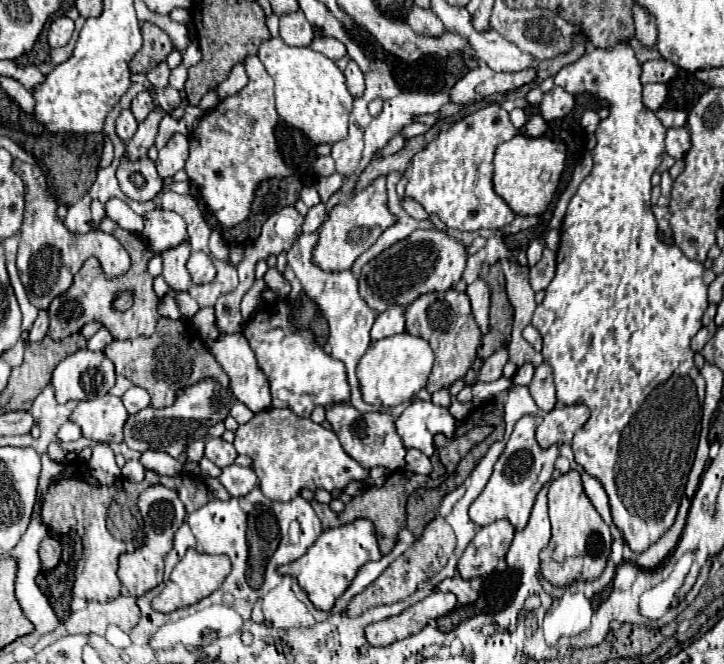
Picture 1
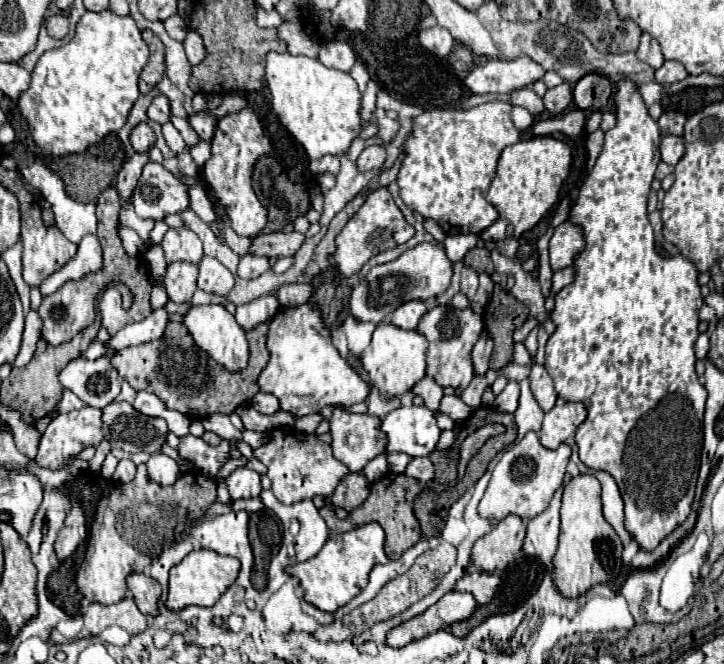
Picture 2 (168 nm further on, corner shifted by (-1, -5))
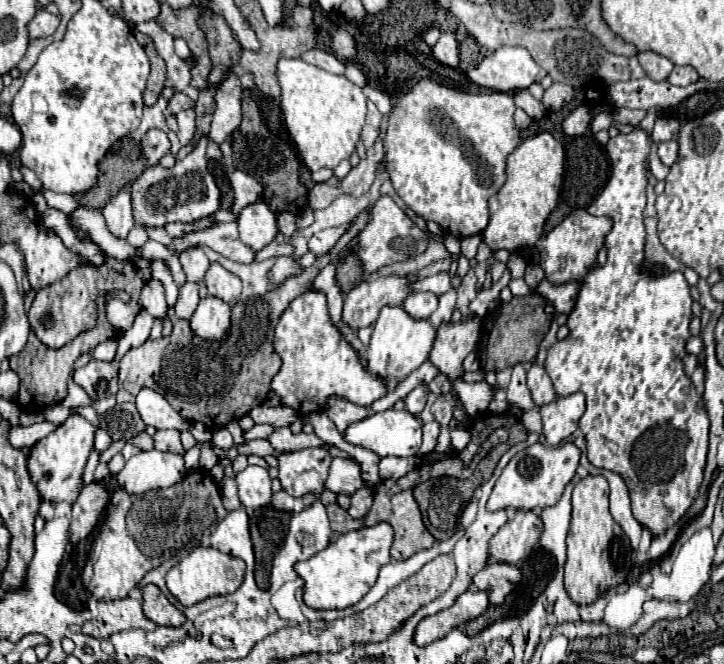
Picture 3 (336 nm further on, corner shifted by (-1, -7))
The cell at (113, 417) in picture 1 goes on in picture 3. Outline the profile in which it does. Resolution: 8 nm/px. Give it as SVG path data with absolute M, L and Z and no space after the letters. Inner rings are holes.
M71 415L57 431L35 443L27 457L27 469L31 475L31 481L35 483L39 497L43 501L51 503L75 503L81 487L83 487L83 469L87 463L87 457L93 449L93 435L95 427L83 419L81 415Z

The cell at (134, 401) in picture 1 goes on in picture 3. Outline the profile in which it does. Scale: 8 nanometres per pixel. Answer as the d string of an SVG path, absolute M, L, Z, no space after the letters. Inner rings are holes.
M145 387L137 393L137 411L143 423L155 429L189 429L189 423L183 421L183 417L169 405L169 401L153 389Z

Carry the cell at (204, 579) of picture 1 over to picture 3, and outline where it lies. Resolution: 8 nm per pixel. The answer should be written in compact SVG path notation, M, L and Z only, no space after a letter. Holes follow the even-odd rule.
M197 547L183 561L179 561L173 569L169 569L167 587L183 605L195 605L213 595L233 593L243 583L243 577L245 577L243 559L221 553L215 547Z

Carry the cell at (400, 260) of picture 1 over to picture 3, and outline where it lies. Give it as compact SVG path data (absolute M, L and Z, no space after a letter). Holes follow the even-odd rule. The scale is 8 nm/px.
M377 277L373 281L361 281L347 295L343 295L341 319L351 329L369 327L377 321L383 305L401 305L409 295L407 277Z

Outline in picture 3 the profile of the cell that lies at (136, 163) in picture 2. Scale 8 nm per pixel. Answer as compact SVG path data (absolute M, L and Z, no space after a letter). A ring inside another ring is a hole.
M129 187L121 189L117 193L117 197L113 197L105 207L103 207L103 215L107 219L107 227L115 237L125 239L127 233L133 227L133 215L131 215L131 191Z

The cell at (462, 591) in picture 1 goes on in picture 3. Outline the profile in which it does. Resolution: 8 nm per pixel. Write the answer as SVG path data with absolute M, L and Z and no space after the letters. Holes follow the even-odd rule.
M491 563L473 577L473 583L479 589L489 591L489 599L493 605L501 605L505 597L519 585L519 581L521 571L509 563Z

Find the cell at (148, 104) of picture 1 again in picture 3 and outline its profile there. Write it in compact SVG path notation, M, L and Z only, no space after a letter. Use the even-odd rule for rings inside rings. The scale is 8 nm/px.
M175 93L167 105L167 115L177 115L183 109L191 109L195 107L195 103L185 95L185 93Z

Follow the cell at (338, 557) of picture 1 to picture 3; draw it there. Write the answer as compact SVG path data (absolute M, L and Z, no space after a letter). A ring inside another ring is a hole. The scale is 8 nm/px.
M377 523L373 527L363 527L359 531L349 531L341 535L327 549L315 553L313 557L299 561L295 571L303 577L303 599L311 609L345 609L361 601L367 591L375 585L379 569L391 561L389 549L393 543L393 529L389 523Z

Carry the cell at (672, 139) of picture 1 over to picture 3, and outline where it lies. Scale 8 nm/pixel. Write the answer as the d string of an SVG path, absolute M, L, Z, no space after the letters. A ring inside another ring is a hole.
M677 141L659 143L659 159L663 161L663 165L673 165L677 161L677 151L679 151Z

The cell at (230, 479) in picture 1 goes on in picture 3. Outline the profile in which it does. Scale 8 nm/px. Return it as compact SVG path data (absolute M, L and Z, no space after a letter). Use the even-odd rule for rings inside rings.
M249 465L237 475L237 485L239 485L239 499L247 509L265 507L273 497L271 479L265 467Z

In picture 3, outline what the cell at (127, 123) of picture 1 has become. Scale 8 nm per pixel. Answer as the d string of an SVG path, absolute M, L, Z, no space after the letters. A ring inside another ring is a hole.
M151 129L143 137L143 151L145 151L149 165L157 165L161 161L161 157L165 157L171 151L171 141L163 131Z

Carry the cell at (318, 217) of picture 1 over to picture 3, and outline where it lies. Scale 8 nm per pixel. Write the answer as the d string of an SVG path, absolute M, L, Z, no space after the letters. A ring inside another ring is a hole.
M217 223L211 229L189 233L183 237L175 237L171 241L171 251L175 255L181 255L189 247L205 247L205 245L231 261L239 261L239 263L253 261L253 251L247 249L237 239L237 223Z

